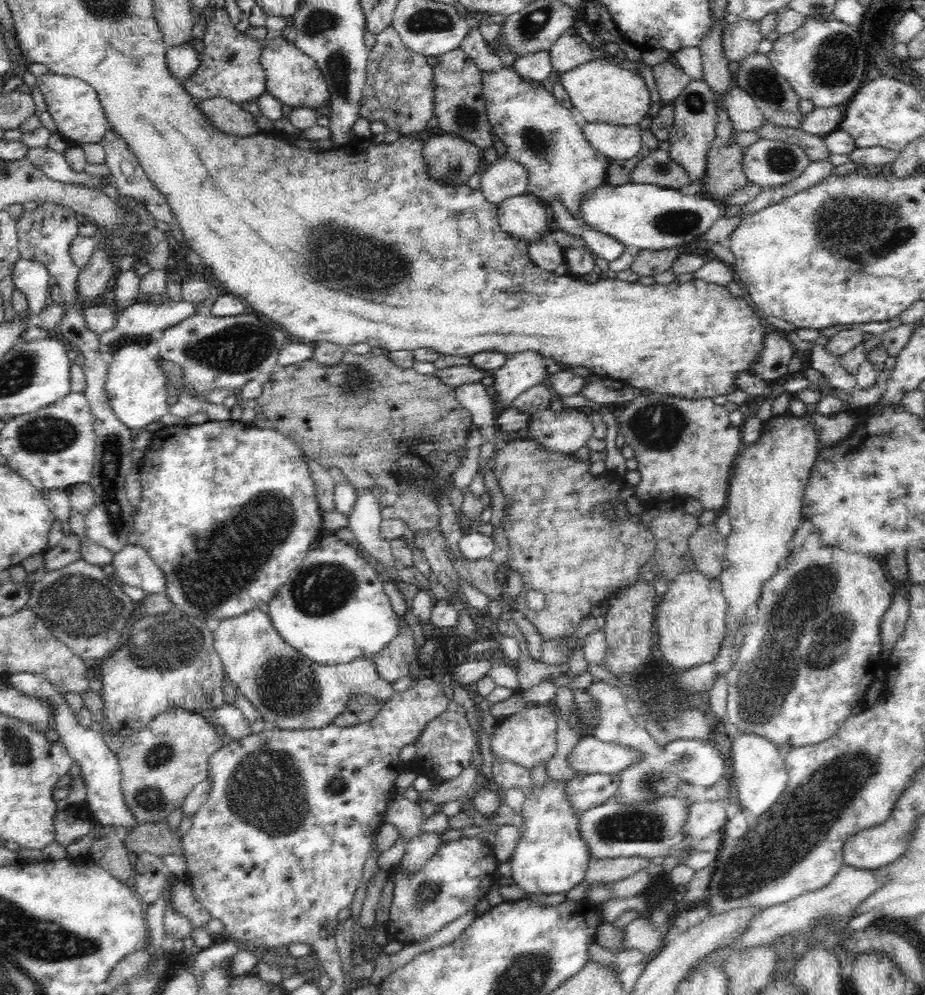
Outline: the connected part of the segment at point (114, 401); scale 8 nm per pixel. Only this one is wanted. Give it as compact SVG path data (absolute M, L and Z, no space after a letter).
M136 342L136 344L126 344L120 347L118 352L109 356L108 374L106 375L105 393L108 395L112 412L126 426L136 431L140 431L151 422L158 422L162 416L166 416L170 404L166 400L168 390L166 390L166 375L170 366L161 359L158 366L152 356L146 354L146 344Z

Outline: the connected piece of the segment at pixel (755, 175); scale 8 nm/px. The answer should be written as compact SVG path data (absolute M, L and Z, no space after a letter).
M760 138L745 148L741 166L748 182L762 188L779 187L800 176L808 166L808 154L786 141Z

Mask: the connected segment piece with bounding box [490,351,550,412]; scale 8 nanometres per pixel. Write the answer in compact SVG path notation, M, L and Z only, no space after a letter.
M525 351L509 356L507 362L495 370L492 374L494 382L490 388L498 412L512 407L520 392L545 382L550 374L546 371L545 364L546 357L540 357L534 351Z

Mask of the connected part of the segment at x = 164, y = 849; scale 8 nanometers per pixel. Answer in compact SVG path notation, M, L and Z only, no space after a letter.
M150 822L125 830L124 846L130 852L147 852L163 857L166 854L183 854L182 838L178 826L170 831L167 822Z

